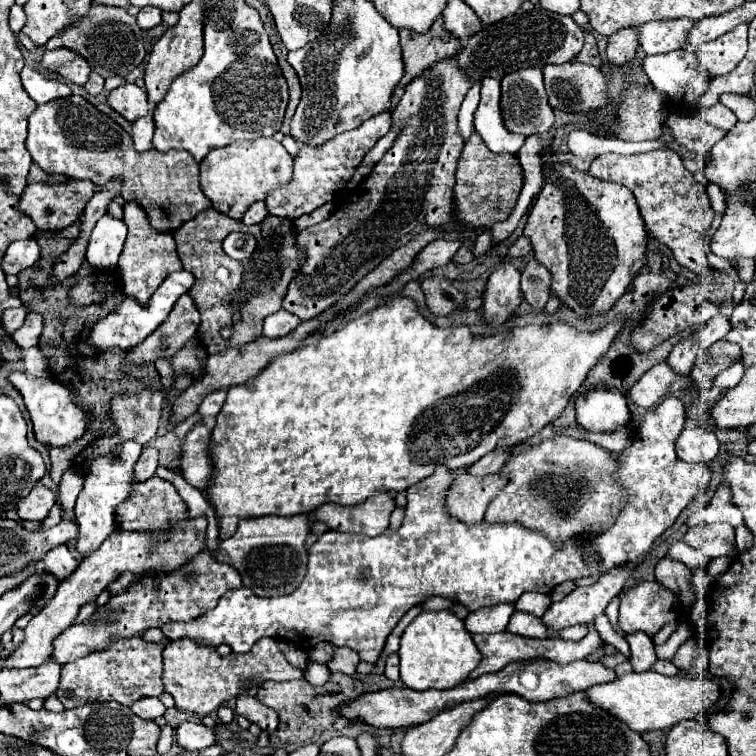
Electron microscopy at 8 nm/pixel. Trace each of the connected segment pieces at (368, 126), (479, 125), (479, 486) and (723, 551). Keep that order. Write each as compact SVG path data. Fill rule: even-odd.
M381 112L369 120L365 120L361 126L347 130L343 134L337 134L335 138L327 140L321 146L307 146L303 144L299 154L293 160L293 178L285 186L277 186L267 192L265 204L267 210L275 216L287 216L287 218L299 218L303 214L313 212L315 208L323 206L325 202L335 200L339 192L347 186L347 182L353 178L359 162L363 156L375 146L379 136L385 136L391 128L391 112Z
M487 78L481 82L481 102L475 112L475 132L485 140L491 152L519 154L525 136L509 132L501 116L501 84L497 78Z
M459 472L455 484L447 496L449 512L467 524L477 524L483 520L489 502L503 490L509 480L501 474L489 476L467 476L467 472Z
M701 524L689 528L683 540L701 550L707 558L729 556L735 544L735 528L731 528L729 524Z

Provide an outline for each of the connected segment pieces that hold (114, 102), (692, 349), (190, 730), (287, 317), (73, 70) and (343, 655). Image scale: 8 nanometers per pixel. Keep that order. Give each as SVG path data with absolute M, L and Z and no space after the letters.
M127 82L127 84L121 84L119 88L111 90L107 104L115 112L119 112L123 118L127 118L129 122L133 122L139 116L145 116L149 112L145 88L137 86L135 82Z
M693 334L685 336L669 354L667 362L677 370L677 372L691 372L691 366L695 364L695 358L699 354L699 344Z
M181 722L175 728L175 738L183 750L203 750L217 742L213 728L195 722Z
M279 310L277 314L271 314L265 318L263 334L269 338L279 338L279 336L285 336L289 330L295 330L299 324L301 320L295 314L287 310Z
M57 48L43 54L43 70L59 74L71 84L85 84L91 72L87 60L71 48Z
M337 648L333 660L327 664L329 670L337 670L337 672L345 672L355 676L357 674L357 664L361 662L359 654L351 648Z

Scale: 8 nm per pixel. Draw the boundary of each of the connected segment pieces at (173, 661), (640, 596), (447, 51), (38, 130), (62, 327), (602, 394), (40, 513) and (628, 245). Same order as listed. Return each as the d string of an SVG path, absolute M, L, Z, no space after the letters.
M261 638L253 644L253 648L245 654L229 654L221 658L215 648L203 648L201 644L195 644L193 640L175 640L165 646L163 650L163 684L165 692L169 692L175 698L175 706L197 714L197 716L207 716L209 712L217 710L223 702L229 698L235 698L239 688L243 686L243 680L255 678L261 682L265 680L275 680L275 682L285 682L285 680L297 680L303 678L303 672L299 668L293 668L275 638Z
M641 582L627 594L621 594L619 626L627 634L645 632L655 636L667 622L677 618L679 598L659 582Z
M437 18L427 34L399 30L399 38L401 38L401 48L403 48L405 74L395 88L395 96L399 96L399 92L403 92L411 80L421 76L435 62L455 56L455 52L459 52L461 48L459 40L455 40L453 36L447 36L443 28L443 18Z
M71 94L37 106L29 116L29 134L25 144L33 162L47 174L91 180L97 186L103 186L109 178L123 178L121 196L141 204L149 214L151 224L161 232L177 230L185 220L191 220L211 206L199 188L199 164L189 152L137 152L131 136L83 96Z
M39 238L39 246L41 246L39 262L17 274L17 278L19 278L19 298L21 298L23 306L29 312L39 312L43 316L43 322L45 322L37 346L49 360L51 378L67 384L71 388L73 400L79 404L79 408L83 408L83 412L91 414L91 420L89 420L87 430L85 430L87 434L83 434L81 438L77 438L75 442L71 442L67 446L51 446L49 448L49 454L51 454L51 472L49 474L51 474L55 484L59 484L63 472L73 464L73 458L83 450L83 446L87 446L91 440L95 440L103 434L109 434L113 430L111 420L109 420L109 402L115 394L137 392L139 388L145 388L147 384L159 384L159 380L161 380L161 376L153 376L153 374L157 374L155 364L145 362L143 366L137 366L137 364L127 362L127 350L109 348L109 350L101 352L99 348L89 346L87 340L91 336L91 330L93 330L95 322L105 318L109 312L117 310L121 306L121 302L125 300L125 294L121 290L117 290L115 284L105 282L103 284L103 290L105 290L105 300L103 302L87 304L87 306L73 304L71 298L69 298L69 290L79 280L83 280L87 276L97 276L99 272L85 260L73 276L69 276L67 280L55 284L53 282L53 266L59 260L59 256L69 250L71 244L73 244L73 240L65 240L65 238Z
M593 388L575 398L577 422L595 432L609 432L629 424L631 412L625 394L617 388Z
M37 484L27 498L17 504L17 512L21 520L43 520L49 510L55 506L55 494L51 488Z
M553 146L543 152L543 188L529 212L523 234L533 242L533 258L543 264L551 274L551 292L561 298L561 302L573 308L579 316L593 316L609 310L615 300L625 294L633 276L647 264L645 242L647 230L643 218L637 210L635 196L615 182L593 178L589 172L579 172L577 168L559 162Z

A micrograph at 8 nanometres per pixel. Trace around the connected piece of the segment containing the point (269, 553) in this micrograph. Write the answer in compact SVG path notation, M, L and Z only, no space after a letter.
M307 514L297 516L263 516L263 518L247 518L239 522L237 532L231 538L219 542L213 552L217 562L231 564L241 574L241 580L247 588L251 588L257 596L283 596L291 594L299 580L305 576L307 568L307 550L305 538L309 534L309 518Z

